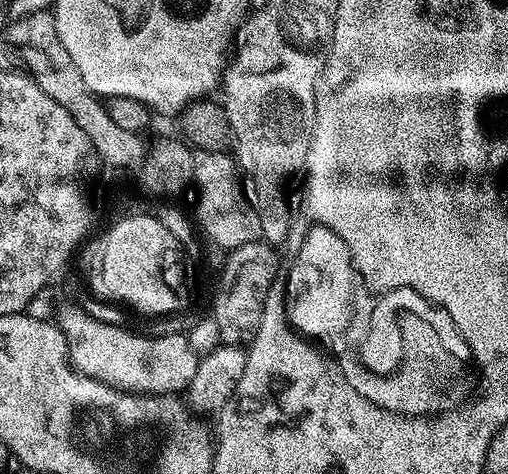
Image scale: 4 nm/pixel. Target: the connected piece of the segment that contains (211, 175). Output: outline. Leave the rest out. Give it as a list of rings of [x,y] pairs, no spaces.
[[[198,151],[194,155],[192,183],[198,186],[196,223],[203,236],[206,234],[216,246],[225,249],[259,242],[262,234],[260,221],[242,191],[242,180],[233,154],[226,151]]]

